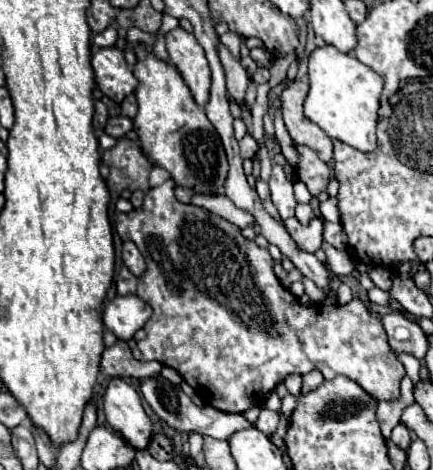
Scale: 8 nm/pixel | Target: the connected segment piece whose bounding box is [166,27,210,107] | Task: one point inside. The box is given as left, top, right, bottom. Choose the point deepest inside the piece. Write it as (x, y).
(186, 54)

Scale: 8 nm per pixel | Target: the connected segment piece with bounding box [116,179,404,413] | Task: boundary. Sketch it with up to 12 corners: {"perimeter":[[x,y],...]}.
{"perimeter":[[178,203],[116,215],[146,259],[138,361],[242,413],[288,375],[396,399],[366,303],[304,307],[268,249]]}

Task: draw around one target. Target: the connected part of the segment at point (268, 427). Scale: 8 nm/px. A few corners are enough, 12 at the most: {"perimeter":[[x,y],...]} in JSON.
{"perimeter":[[262,409],[252,427],[272,435],[278,425],[278,411]]}

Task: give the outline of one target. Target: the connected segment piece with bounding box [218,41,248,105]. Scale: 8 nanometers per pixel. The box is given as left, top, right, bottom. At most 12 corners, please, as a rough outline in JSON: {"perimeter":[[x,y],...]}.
{"perimeter":[[220,41],[218,57],[226,89],[244,103],[248,73]]}

